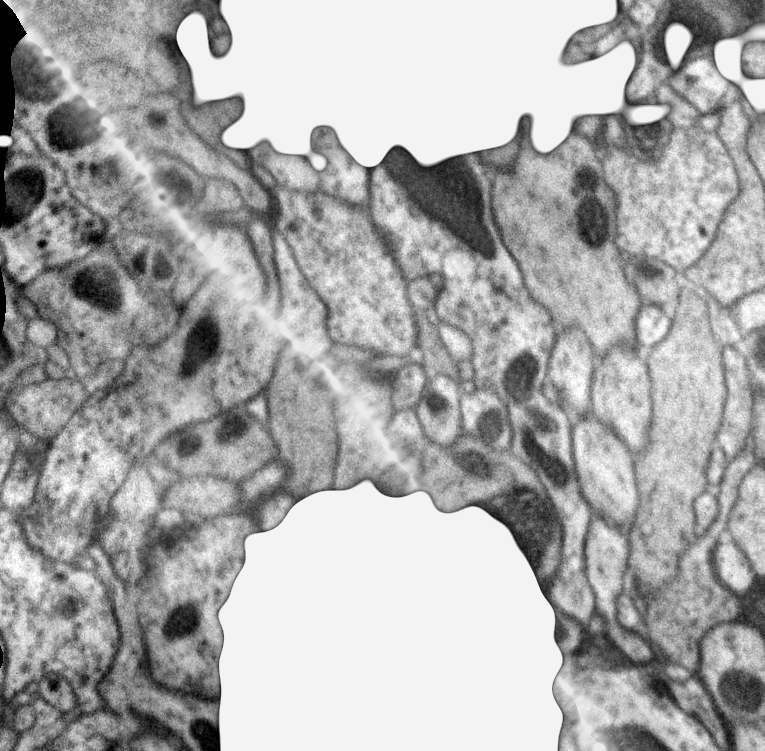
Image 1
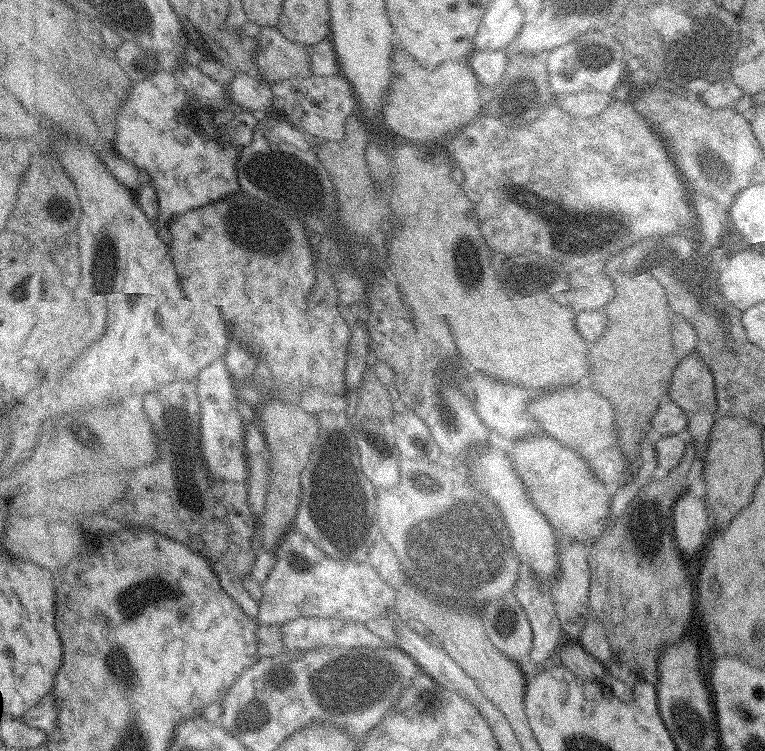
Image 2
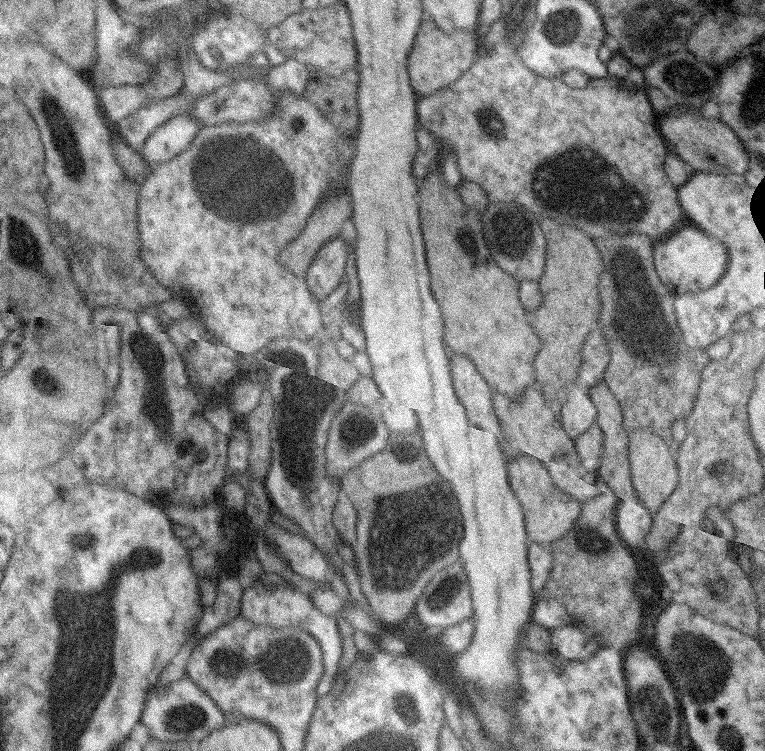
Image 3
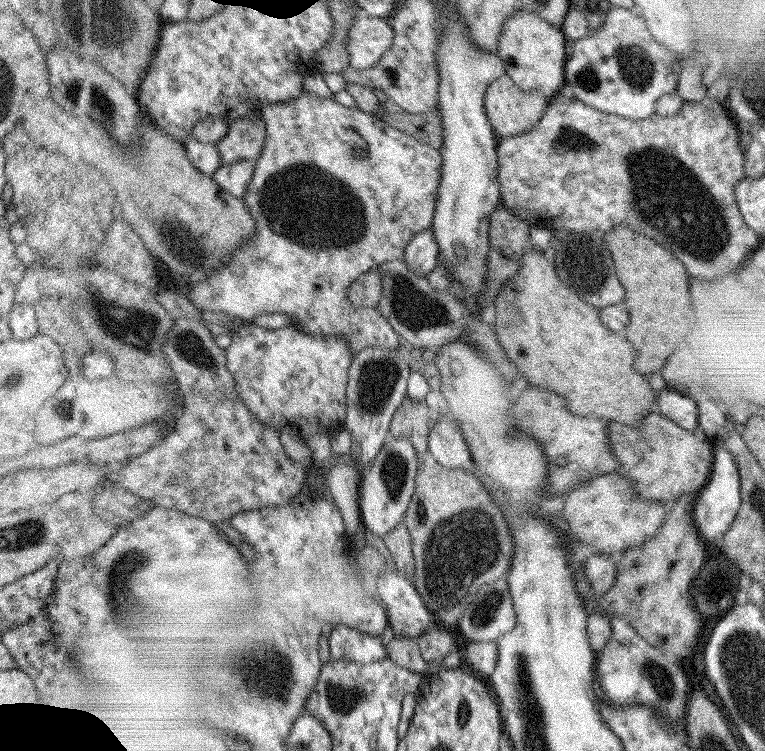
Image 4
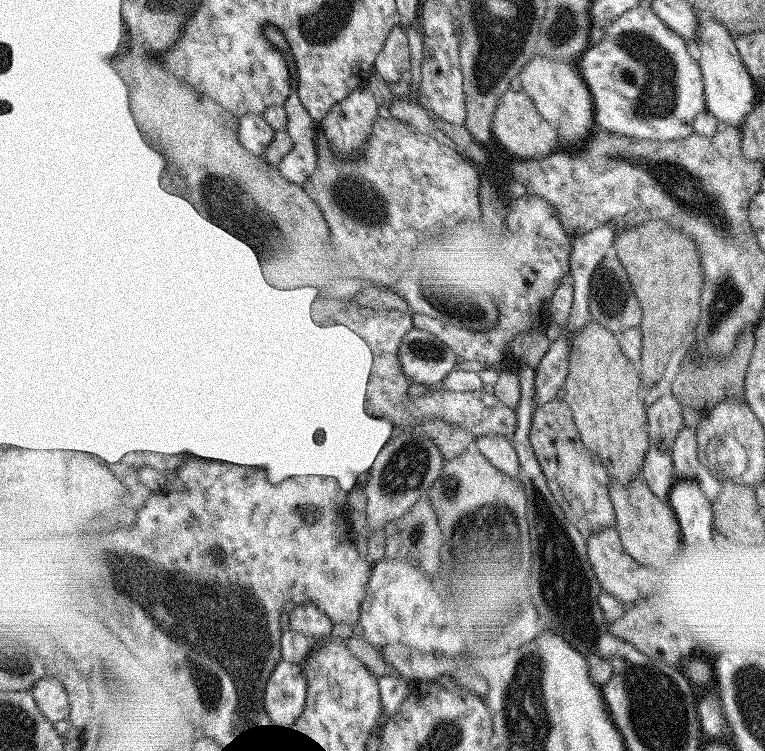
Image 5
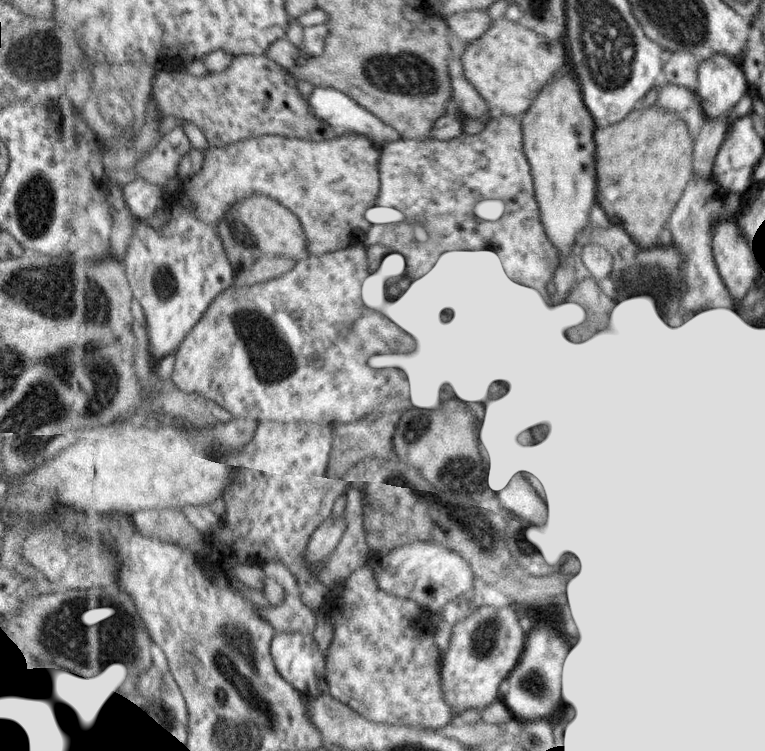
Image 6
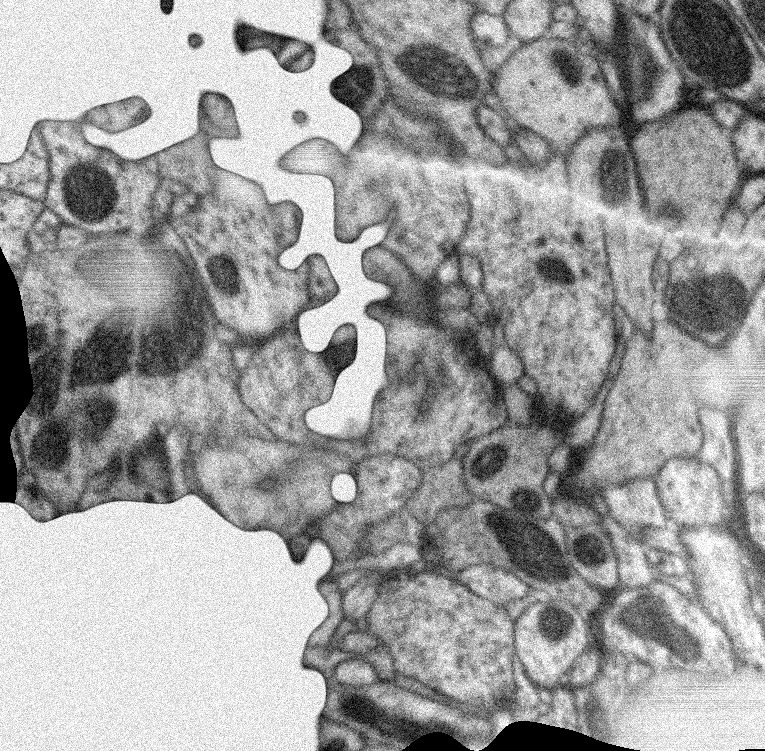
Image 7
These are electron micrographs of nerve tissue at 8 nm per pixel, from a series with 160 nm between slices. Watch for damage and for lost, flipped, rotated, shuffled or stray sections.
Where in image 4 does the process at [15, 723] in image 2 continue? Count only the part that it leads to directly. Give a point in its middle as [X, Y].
[12, 691]

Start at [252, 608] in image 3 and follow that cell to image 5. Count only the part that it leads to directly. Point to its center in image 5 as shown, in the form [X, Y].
[308, 620]

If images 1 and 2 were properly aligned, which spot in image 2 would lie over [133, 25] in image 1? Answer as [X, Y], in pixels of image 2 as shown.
[18, 46]

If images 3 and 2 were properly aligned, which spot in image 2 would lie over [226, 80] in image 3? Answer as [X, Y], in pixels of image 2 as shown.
[233, 142]

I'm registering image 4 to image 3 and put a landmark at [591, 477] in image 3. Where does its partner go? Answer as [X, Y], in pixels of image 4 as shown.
[708, 462]

